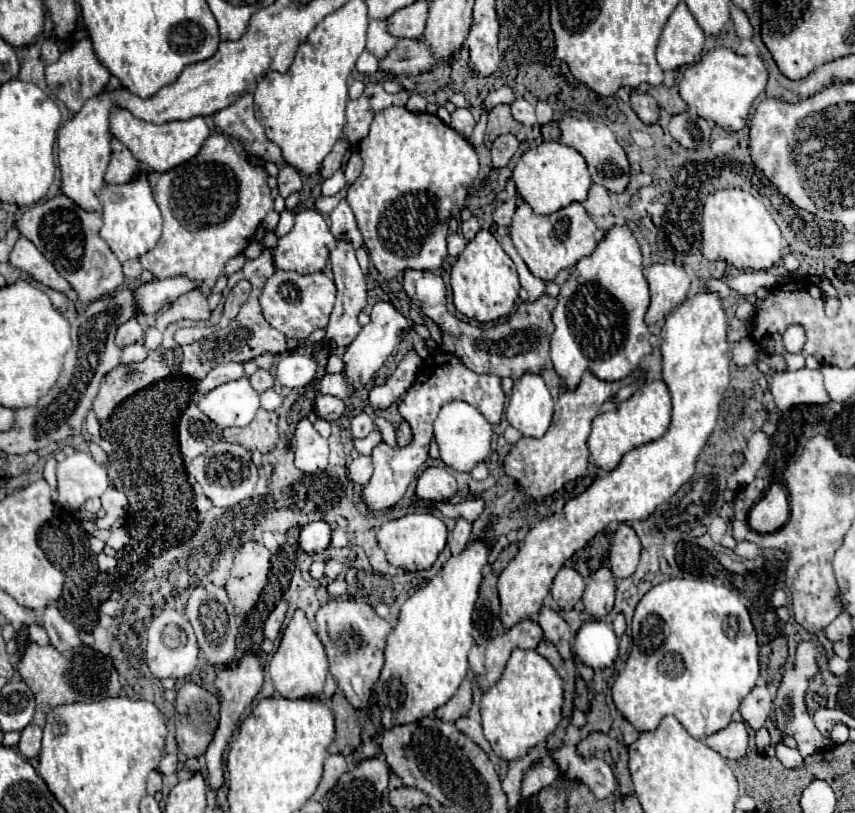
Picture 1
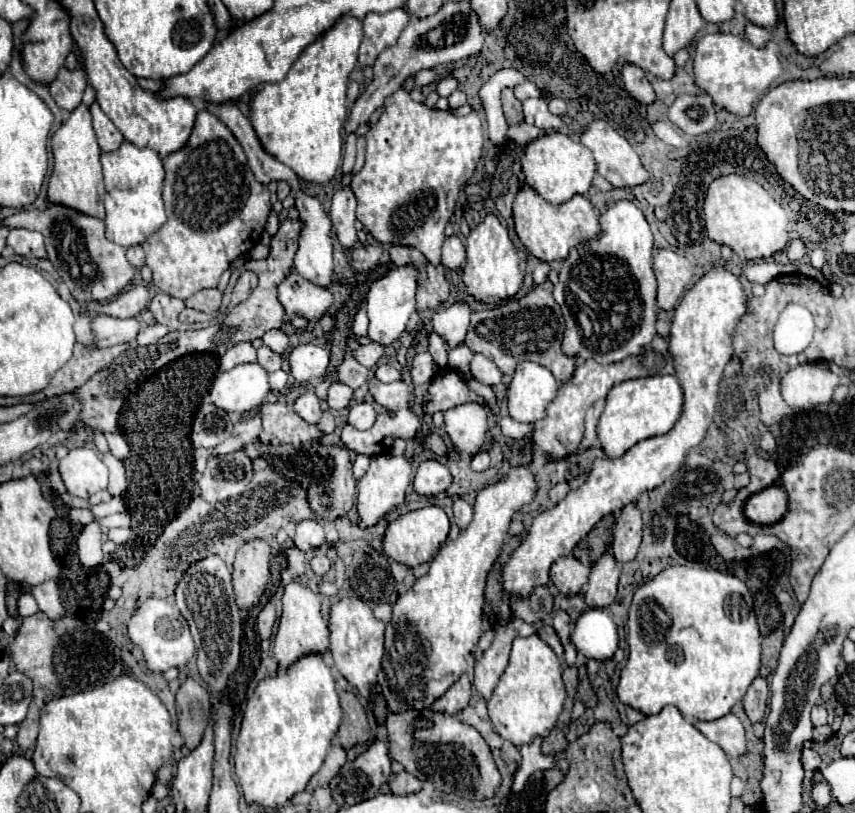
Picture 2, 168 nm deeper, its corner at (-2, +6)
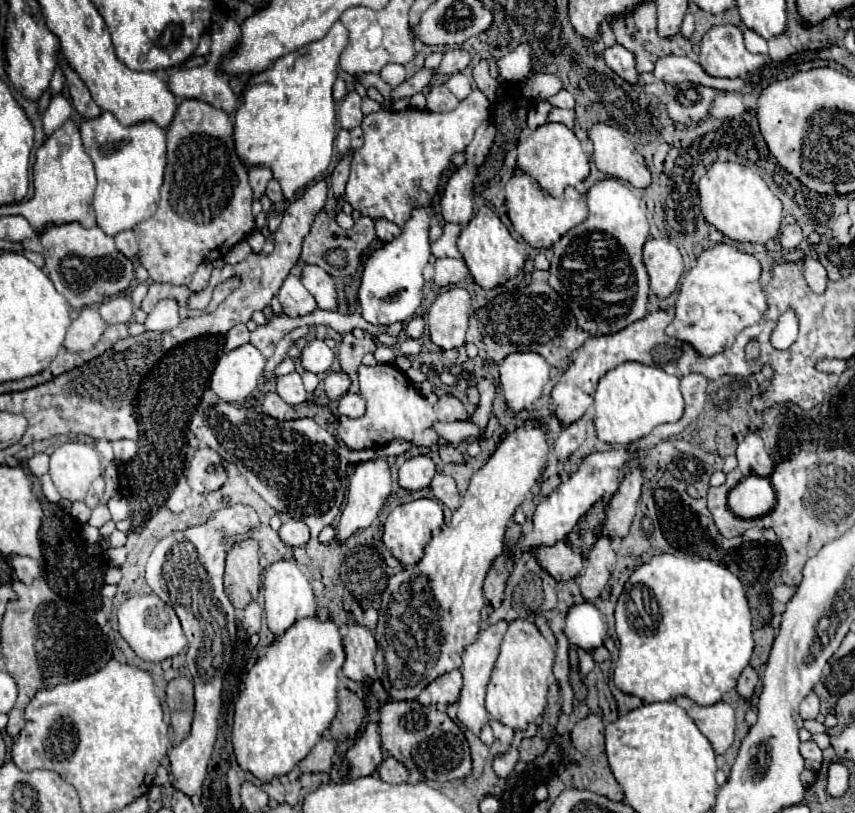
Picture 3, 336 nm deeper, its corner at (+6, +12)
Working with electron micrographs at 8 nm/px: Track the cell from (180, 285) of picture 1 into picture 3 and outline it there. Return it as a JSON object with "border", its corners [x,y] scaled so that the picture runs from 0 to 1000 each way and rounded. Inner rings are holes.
{"border":[[[145,363],[131,365],[115,378],[115,385],[124,397],[152,397],[154,395],[154,370]]]}

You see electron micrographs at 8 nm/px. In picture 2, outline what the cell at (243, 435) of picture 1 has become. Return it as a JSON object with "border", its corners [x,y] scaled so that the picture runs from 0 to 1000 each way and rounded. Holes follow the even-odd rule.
{"border":[[[332,493],[306,496],[302,503],[285,508],[283,515],[295,515],[299,510],[306,513],[306,530],[299,538],[306,545],[327,542],[327,545],[346,547],[346,545],[356,545],[374,538],[374,528],[363,525],[360,520],[353,520],[353,515],[344,508],[344,503]]]}

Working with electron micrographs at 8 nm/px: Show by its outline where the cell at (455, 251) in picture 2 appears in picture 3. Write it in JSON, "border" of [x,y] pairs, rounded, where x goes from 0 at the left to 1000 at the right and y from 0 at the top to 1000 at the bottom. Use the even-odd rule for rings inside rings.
{"border":[[[519,316],[519,319],[512,319],[508,328],[510,328],[508,348],[510,348],[512,353],[533,351],[533,348],[538,348],[540,343],[545,343],[545,341],[550,338],[543,319],[522,319],[522,316]]]}

